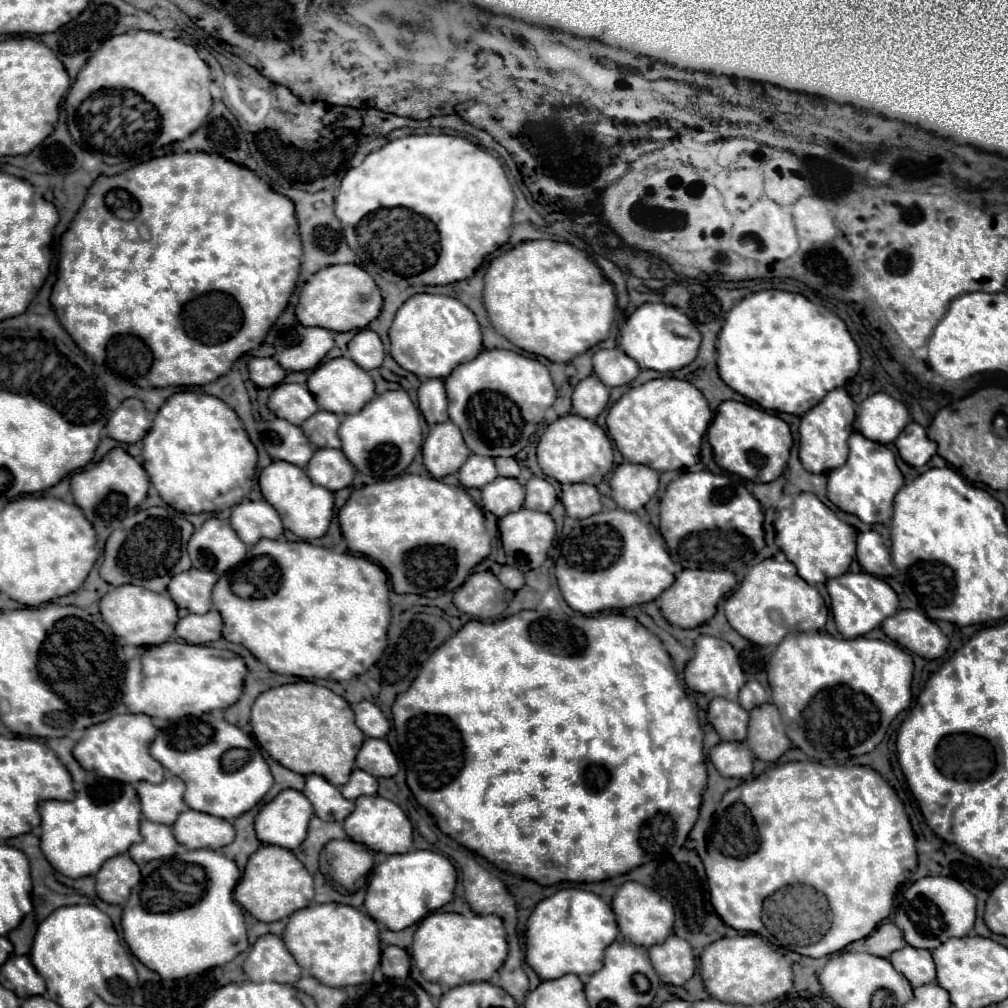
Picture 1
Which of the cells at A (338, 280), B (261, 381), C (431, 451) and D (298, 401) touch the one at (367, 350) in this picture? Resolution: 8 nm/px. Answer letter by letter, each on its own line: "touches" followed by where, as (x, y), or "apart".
A: touches (359, 328)
B: apart
C: apart
D: apart

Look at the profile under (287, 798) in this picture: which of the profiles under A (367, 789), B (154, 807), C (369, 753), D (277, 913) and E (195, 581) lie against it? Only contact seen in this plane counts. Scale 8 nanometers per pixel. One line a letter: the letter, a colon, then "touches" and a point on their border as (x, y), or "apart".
A: apart
B: apart
C: apart
D: touches (277, 845)
E: apart

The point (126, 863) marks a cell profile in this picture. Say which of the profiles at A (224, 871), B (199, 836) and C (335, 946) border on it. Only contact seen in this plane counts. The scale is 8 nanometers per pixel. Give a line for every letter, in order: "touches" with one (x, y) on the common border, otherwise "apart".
A: touches (130, 892)
B: apart
C: apart

